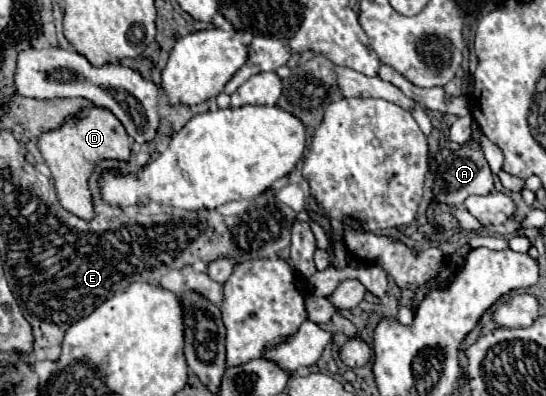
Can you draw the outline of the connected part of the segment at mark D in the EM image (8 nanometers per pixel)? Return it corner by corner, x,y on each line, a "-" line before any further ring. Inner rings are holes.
91,107
79,111
75,117
67,117
59,129
41,133
37,137
37,147
51,169
59,203
81,219
93,219
93,197
87,187
87,179
101,159
129,159
131,137
109,109

